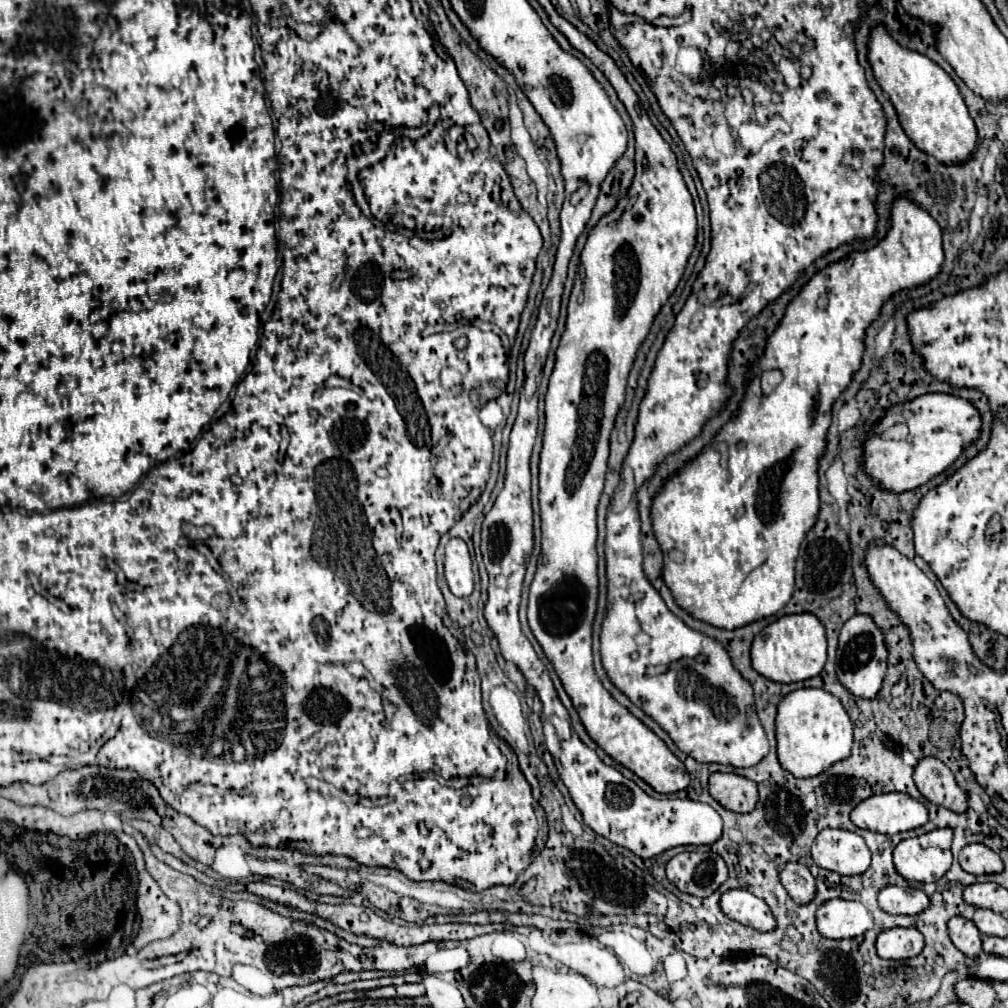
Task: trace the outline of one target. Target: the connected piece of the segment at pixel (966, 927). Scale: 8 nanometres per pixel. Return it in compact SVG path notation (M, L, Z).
M955 916L949 920L949 938L951 942L967 956L967 958L977 958L981 954L981 934L973 920L967 920L963 916Z

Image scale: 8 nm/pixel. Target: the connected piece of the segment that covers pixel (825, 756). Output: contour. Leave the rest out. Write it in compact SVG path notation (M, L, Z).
M801 688L787 694L777 706L775 726L779 764L795 778L813 778L851 754L853 724L839 698L825 690Z

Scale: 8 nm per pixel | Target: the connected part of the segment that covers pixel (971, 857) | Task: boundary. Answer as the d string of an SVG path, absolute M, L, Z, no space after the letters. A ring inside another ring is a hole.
M969 844L959 852L959 864L969 874L995 874L1003 872L1003 862L985 844Z

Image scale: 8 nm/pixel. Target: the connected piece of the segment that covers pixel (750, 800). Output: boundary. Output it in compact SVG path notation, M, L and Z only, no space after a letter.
M715 772L709 776L709 794L723 808L737 814L753 812L759 800L755 782L737 774L723 774L723 772Z

